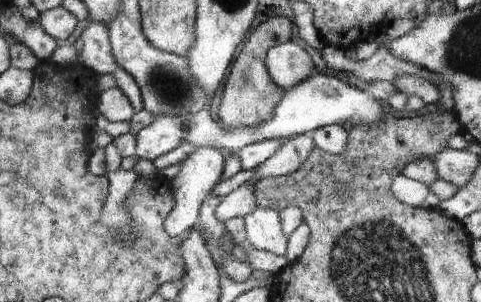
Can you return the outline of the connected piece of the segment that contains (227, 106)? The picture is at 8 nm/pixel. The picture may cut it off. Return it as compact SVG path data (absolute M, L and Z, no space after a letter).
M285 17L268 18L248 35L239 54L235 54L231 72L225 77L224 88L218 105L218 120L228 129L257 126L273 116L273 109L285 91L270 81L265 68L266 52L276 44L290 40L291 22Z

